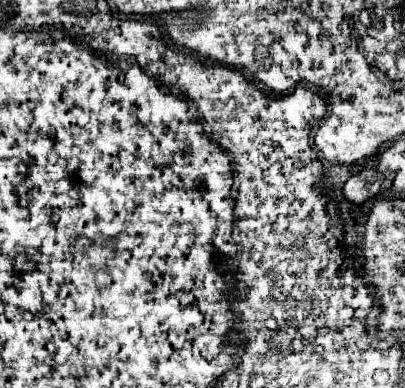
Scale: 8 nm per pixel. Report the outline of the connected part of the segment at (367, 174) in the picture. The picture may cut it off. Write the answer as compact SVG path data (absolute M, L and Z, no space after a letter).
M364 169L352 175L344 185L344 197L356 205L362 205L382 189L382 183L378 177L382 175L376 169Z

